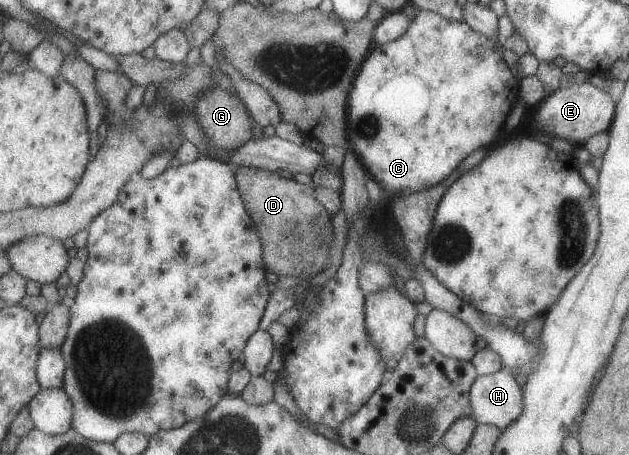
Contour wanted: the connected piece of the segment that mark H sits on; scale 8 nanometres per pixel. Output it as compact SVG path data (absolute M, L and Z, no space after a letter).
M505 369L476 376L468 394L472 418L477 423L503 430L523 410L521 390L513 375Z

